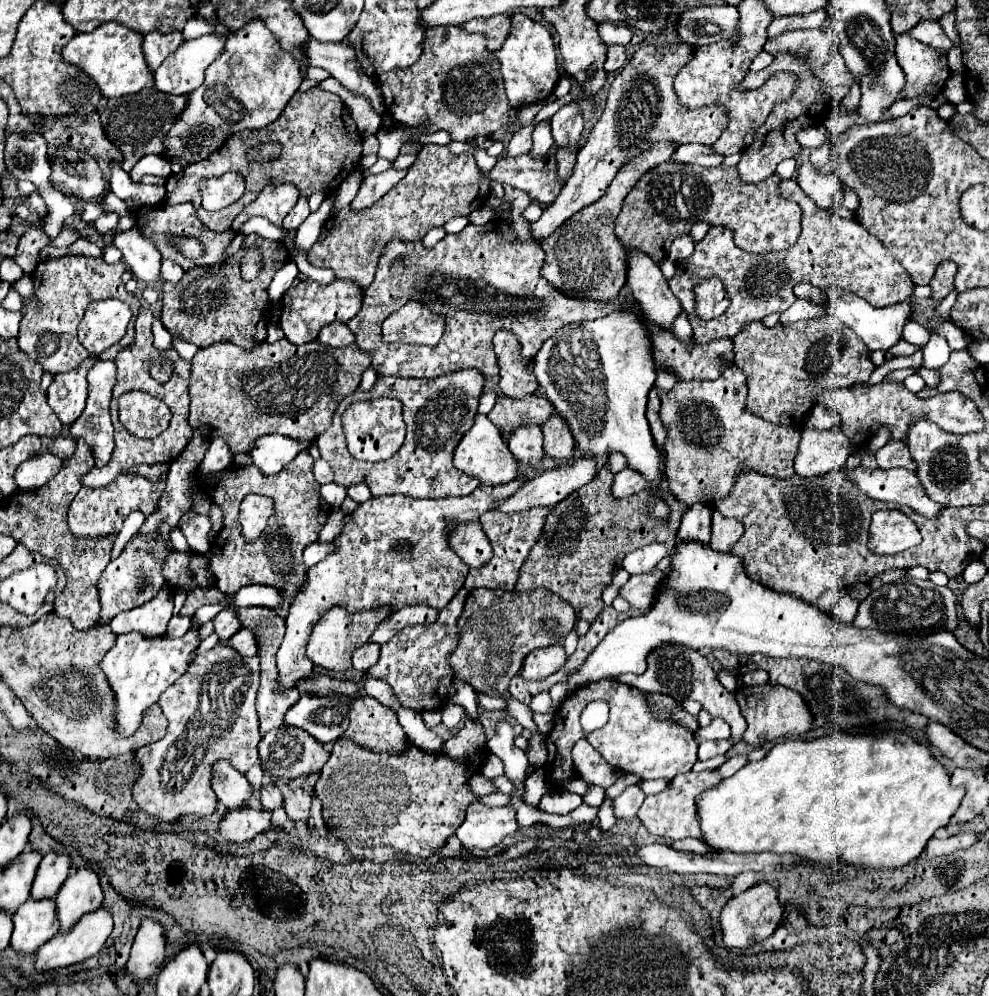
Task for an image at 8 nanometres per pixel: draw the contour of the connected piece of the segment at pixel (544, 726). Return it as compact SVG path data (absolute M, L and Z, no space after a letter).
M533 714L533 720L535 720L539 732L543 736L547 736L547 732L551 730L551 724L553 724L553 714Z

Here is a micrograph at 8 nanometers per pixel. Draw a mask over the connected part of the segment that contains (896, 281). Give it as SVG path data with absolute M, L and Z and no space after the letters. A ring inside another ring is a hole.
M783 180L781 182L781 194L789 200L795 200L801 210L803 210L803 220L801 220L801 236L799 240L787 248L787 250L781 250L781 252L769 252L769 258L767 256L761 256L761 254L751 254L751 252L743 252L741 248L737 248L734 243L733 233L728 228L723 226L712 226L708 230L705 238L701 242L695 244L695 252L687 258L687 260L681 260L675 270L675 276L669 278L669 288L673 290L673 294L681 300L681 306L693 326L693 332L695 332L695 342L699 344L707 344L711 340L717 340L717 338L735 338L741 330L743 330L743 324L749 324L749 322L755 322L755 320L763 320L767 314L771 312L783 312L787 310L793 302L795 302L795 294L793 294L793 288L799 284L799 282L811 282L813 286L821 288L821 290L827 290L827 288L843 288L845 292L851 292L851 294L857 294L861 296L863 300L867 300L869 304L873 306L889 306L889 304L895 304L895 302L903 302L907 300L911 294L913 294L913 280L911 276L903 270L903 266L897 262L897 258L893 258L893 254L883 248L883 244L871 236L857 220L843 220L843 218L837 218L835 214L831 214L829 210L823 210L823 208L815 208L813 200L805 196L805 192L799 188L799 184L795 180ZM711 276L717 276L720 280L723 280L727 292L729 292L729 298L731 298L731 306L727 308L727 312L711 322L705 322L701 318L697 318L695 314L695 302L691 298L691 288L695 286L695 282L699 282L701 278L707 278Z

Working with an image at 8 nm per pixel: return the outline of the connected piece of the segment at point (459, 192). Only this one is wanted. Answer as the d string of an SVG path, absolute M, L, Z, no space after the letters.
M427 144L421 148L415 164L407 176L395 184L387 196L377 200L375 206L353 210L345 206L333 214L321 228L321 234L307 254L311 266L329 268L337 278L355 280L363 290L375 278L379 256L389 240L415 242L421 240L431 228L443 226L455 216L469 216L489 198L489 182L479 176L483 172L471 152L451 154L447 146Z

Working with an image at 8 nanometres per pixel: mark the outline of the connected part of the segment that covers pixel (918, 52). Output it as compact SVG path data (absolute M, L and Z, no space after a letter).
M897 34L897 60L907 76L903 98L915 98L919 94L939 94L949 78L947 54L927 46L905 34Z

